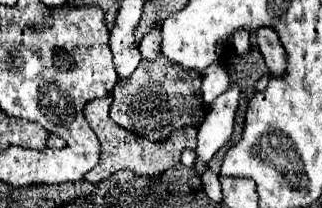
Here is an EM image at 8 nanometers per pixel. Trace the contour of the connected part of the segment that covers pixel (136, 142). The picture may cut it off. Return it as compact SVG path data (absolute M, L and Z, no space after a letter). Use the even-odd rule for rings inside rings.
M111 97L95 99L95 101L89 101L85 105L85 119L89 121L91 129L95 131L95 135L101 141L101 159L99 159L97 167L85 175L85 181L89 181L89 183L99 183L119 169L131 169L133 173L139 173L139 175L163 173L169 167L173 167L175 163L179 163L183 149L195 149L195 145L197 145L197 129L195 127L177 129L175 133L171 133L171 137L167 137L165 141L159 141L159 143L149 141L145 137L139 137L131 131L125 131L123 127L119 127L111 121L109 105L111 105Z

